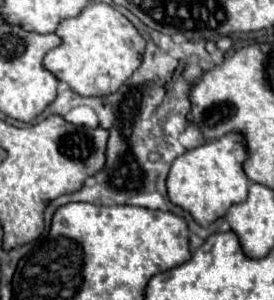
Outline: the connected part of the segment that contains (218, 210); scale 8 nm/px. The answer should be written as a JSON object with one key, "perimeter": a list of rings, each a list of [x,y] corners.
{"perimeter":[[[227,133],[219,139],[207,141],[201,147],[189,149],[179,155],[167,177],[167,195],[173,205],[183,207],[193,215],[199,225],[209,225],[215,219],[223,217],[233,203],[241,203],[247,199],[249,179],[243,171],[243,163],[247,161],[247,143],[241,133]]]}

